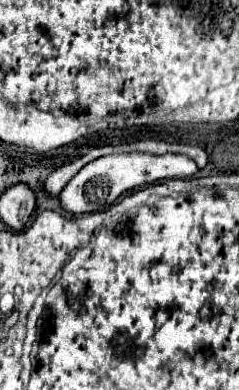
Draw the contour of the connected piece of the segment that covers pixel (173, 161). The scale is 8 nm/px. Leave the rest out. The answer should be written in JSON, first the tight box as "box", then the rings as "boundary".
{"box":[61,153,199,213],"boundary":[[[119,153],[119,155],[105,155],[91,163],[87,163],[61,191],[61,205],[71,213],[91,213],[91,211],[103,211],[109,209],[115,199],[139,185],[155,183],[161,179],[171,177],[193,177],[199,171],[199,167],[181,153],[165,153],[165,155],[149,155],[149,153]]]}

